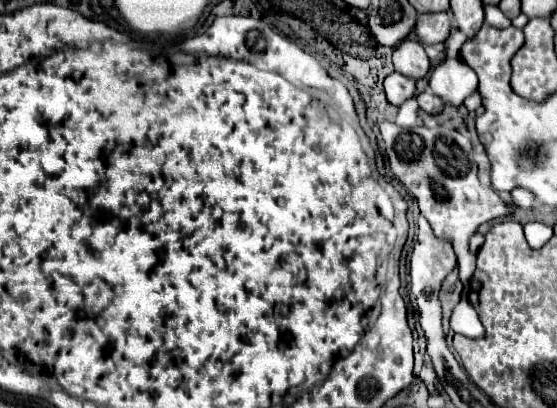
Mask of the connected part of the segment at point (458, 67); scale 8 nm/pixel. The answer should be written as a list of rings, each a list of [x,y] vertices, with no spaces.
[[[459,30],[451,33],[447,46],[448,56],[433,70],[429,78],[433,94],[437,94],[445,104],[451,106],[461,106],[463,100],[477,90],[475,72],[458,57],[466,40],[466,35]]]

